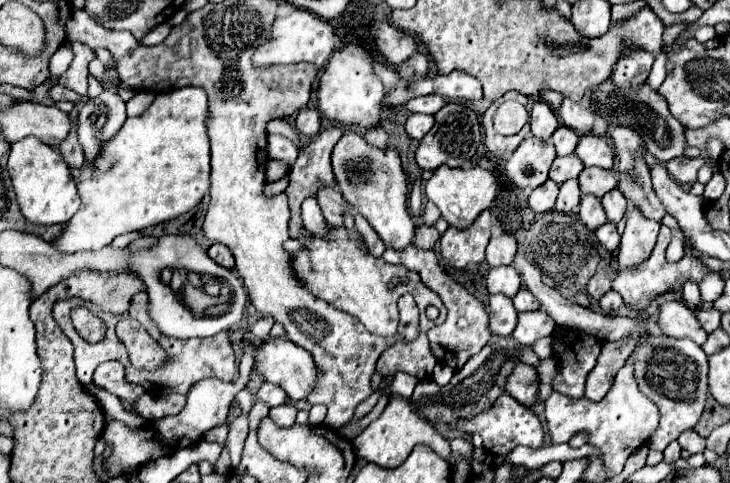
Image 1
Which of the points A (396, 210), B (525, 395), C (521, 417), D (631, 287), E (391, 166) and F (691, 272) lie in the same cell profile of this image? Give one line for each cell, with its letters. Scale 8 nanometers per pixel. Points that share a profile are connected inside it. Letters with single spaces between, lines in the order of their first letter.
A E
B
C
D F

